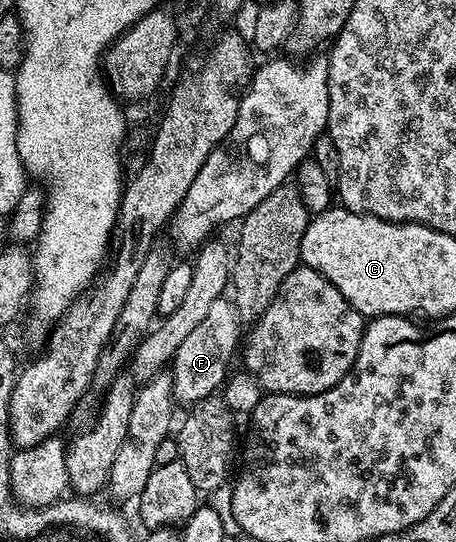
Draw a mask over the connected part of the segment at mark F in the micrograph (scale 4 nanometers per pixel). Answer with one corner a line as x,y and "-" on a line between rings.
226,296
219,297
217,303
209,306
205,320
199,324
177,347
175,358
170,361
169,372
172,377
172,395
174,400
185,407
195,406
198,401
210,398
216,391
222,390
229,377
227,368
231,365
231,356
236,356
241,345
241,322
235,310
234,300

